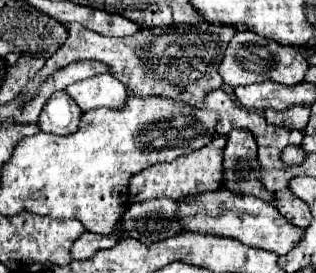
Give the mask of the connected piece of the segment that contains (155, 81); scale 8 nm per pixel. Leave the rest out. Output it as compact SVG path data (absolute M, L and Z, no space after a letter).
M69 24L69 38L53 56L61 66L43 66L37 72L37 78L29 80L21 90L21 104L33 100L39 92L39 86L65 64L81 60L105 62L109 72L117 76L133 94L137 96L161 96L169 100L179 100L189 106L201 106L209 90L215 90L223 84L217 68L223 60L225 46L235 36L235 28L221 24L179 24L169 28L141 28L129 38L107 38L93 30L87 30L81 24Z

